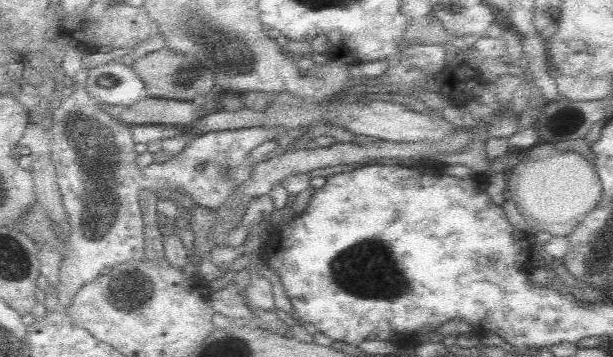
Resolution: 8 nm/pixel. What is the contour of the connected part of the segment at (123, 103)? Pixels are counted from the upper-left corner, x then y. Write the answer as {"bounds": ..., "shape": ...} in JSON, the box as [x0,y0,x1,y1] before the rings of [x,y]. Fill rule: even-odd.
{"bounds":[86,59,149,108],"shape":[[[120,59],[89,69],[86,88],[102,104],[123,108],[131,107],[136,101],[149,96],[145,84],[132,66],[127,67]],[[101,75],[117,77],[117,83],[112,87],[103,87],[97,82]]]}

